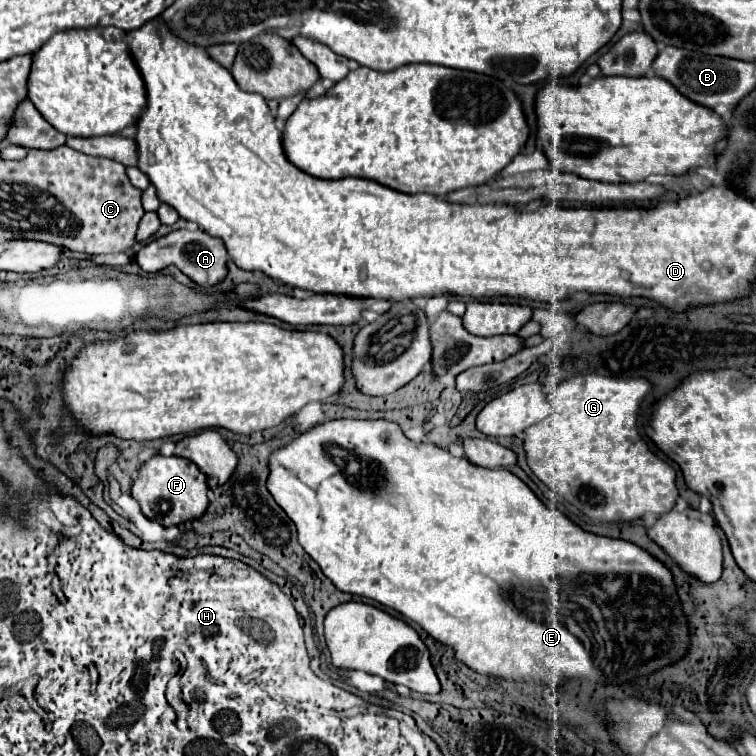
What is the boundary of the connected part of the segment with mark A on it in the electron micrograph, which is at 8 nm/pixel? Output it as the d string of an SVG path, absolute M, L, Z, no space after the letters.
M186 228L172 230L170 234L144 244L136 252L136 262L144 272L160 272L168 266L176 266L186 276L194 278L194 282L202 288L214 286L226 276L226 248L220 238L212 238L204 230L194 230L194 232Z

